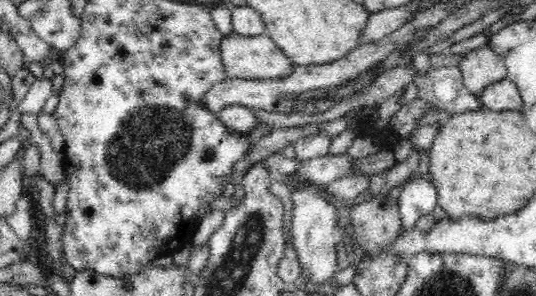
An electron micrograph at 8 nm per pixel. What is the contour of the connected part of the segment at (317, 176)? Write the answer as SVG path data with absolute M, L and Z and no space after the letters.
M344 155L322 156L316 159L303 160L298 169L298 175L314 181L316 185L327 187L330 181L347 176L361 176L362 174L353 169L355 159Z

